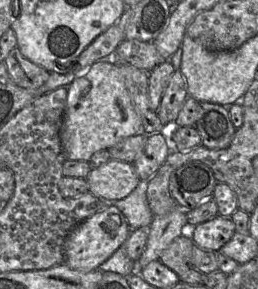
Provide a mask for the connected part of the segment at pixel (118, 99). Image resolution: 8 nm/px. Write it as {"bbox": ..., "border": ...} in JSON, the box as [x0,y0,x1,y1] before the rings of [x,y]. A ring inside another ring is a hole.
{"bbox":[61,61,142,161],"border":[[[98,61],[78,73],[68,86],[61,130],[66,159],[89,161],[92,155],[108,149],[125,137],[142,134],[142,121],[134,108],[119,65]]]}

